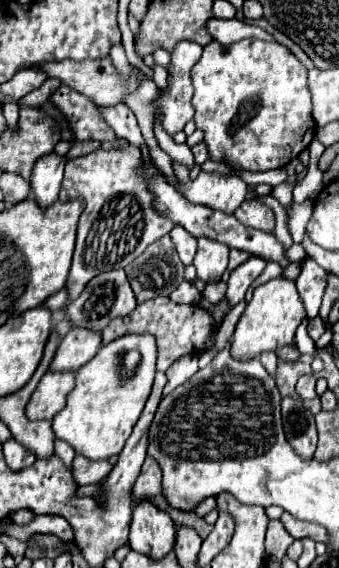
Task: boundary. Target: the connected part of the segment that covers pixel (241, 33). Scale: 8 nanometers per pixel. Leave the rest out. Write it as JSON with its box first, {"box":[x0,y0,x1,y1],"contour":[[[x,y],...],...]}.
{"box":[207,18,275,48],"contour":[[[211,18],[211,22],[207,22],[207,32],[219,40],[219,44],[223,48],[231,46],[235,40],[241,40],[241,38],[261,38],[261,40],[275,40],[269,32],[265,32],[263,28],[259,26],[253,26],[253,24],[247,24],[243,20],[237,20],[237,18],[231,18],[231,20],[219,20],[219,18]]]}

